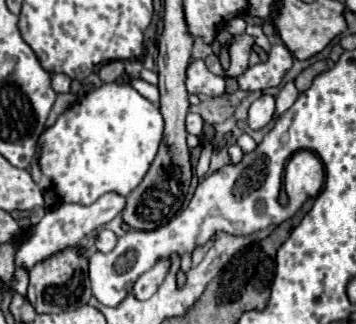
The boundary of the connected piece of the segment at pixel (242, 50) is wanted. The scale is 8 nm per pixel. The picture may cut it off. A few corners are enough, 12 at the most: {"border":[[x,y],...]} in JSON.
{"border":[[250,34],[234,36],[228,42],[230,68],[206,66],[218,76],[238,76],[248,68],[248,58],[256,38]]}

